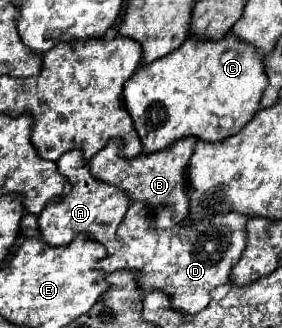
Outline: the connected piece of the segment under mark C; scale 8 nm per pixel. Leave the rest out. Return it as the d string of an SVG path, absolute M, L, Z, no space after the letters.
M234 34L218 42L190 36L178 50L134 72L124 84L124 106L140 136L142 154L150 154L186 136L218 142L236 134L258 112L266 86L264 62L254 46L240 42Z

